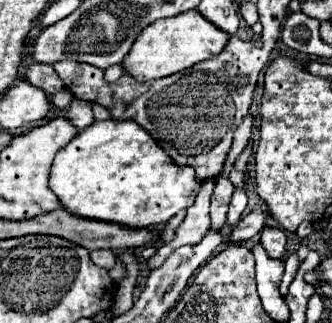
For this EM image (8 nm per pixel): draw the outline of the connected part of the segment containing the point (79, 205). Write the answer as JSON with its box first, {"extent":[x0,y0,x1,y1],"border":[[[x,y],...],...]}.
{"extent":[49,120,201,228],"border":[[[103,120],[79,130],[75,138],[57,152],[51,164],[49,188],[59,198],[63,210],[73,216],[113,222],[127,228],[157,228],[157,224],[165,224],[179,210],[189,208],[195,202],[201,184],[197,182],[193,168],[173,164],[171,158],[159,148],[159,144],[143,128],[137,126],[137,122]]]}

